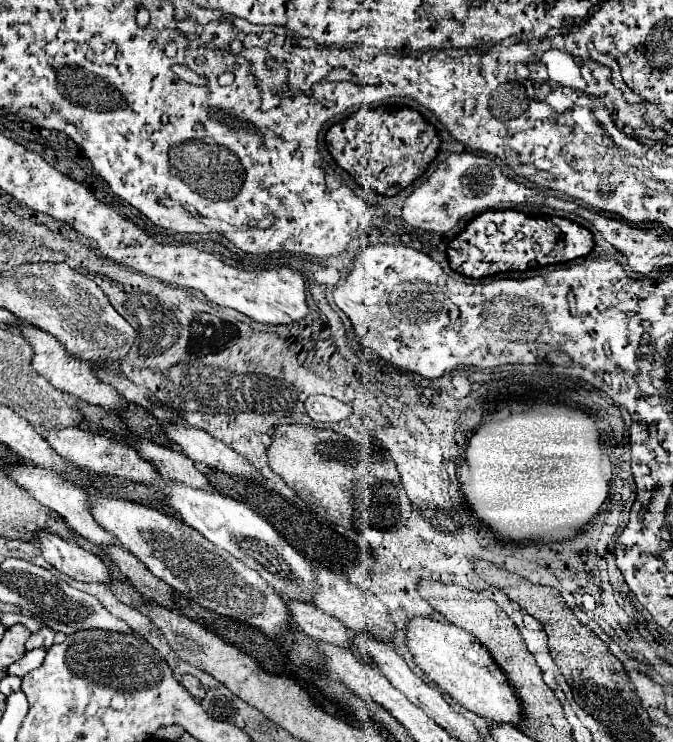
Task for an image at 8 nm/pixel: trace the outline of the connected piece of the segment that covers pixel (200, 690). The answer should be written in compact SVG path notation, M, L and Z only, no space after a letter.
M180 674L180 684L196 698L196 700L202 700L204 698L204 686L200 684L198 678L190 676L190 674Z

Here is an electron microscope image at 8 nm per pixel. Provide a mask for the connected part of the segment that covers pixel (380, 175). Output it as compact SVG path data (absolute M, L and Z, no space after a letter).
M378 106L372 110L358 110L350 118L334 124L326 132L326 146L328 146L328 152L332 154L334 162L342 170L346 170L350 176L354 176L354 180L358 184L362 184L366 190L376 192L380 196L394 196L426 172L428 164L438 154L440 138L436 134L436 128L432 124L428 124L420 116L420 112L416 112L408 106L400 106L400 108L398 106L386 106L386 108Z

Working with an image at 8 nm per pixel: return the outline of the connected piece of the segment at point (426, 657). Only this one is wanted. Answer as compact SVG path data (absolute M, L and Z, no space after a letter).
M416 616L406 624L404 642L418 664L418 668L430 678L430 682L438 684L450 698L454 698L460 706L470 712L492 720L492 722L510 722L518 724L522 716L522 704L514 692L514 688L506 682L506 676L494 664L492 656L474 640L472 634L456 628L450 622L438 622L426 616Z

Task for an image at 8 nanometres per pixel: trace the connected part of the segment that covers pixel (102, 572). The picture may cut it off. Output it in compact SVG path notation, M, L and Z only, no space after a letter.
M40 532L34 538L34 544L50 566L54 566L58 572L74 580L100 582L100 584L106 584L110 580L110 572L104 566L104 562L96 554L76 546L70 540L64 540L50 532L48 534Z

